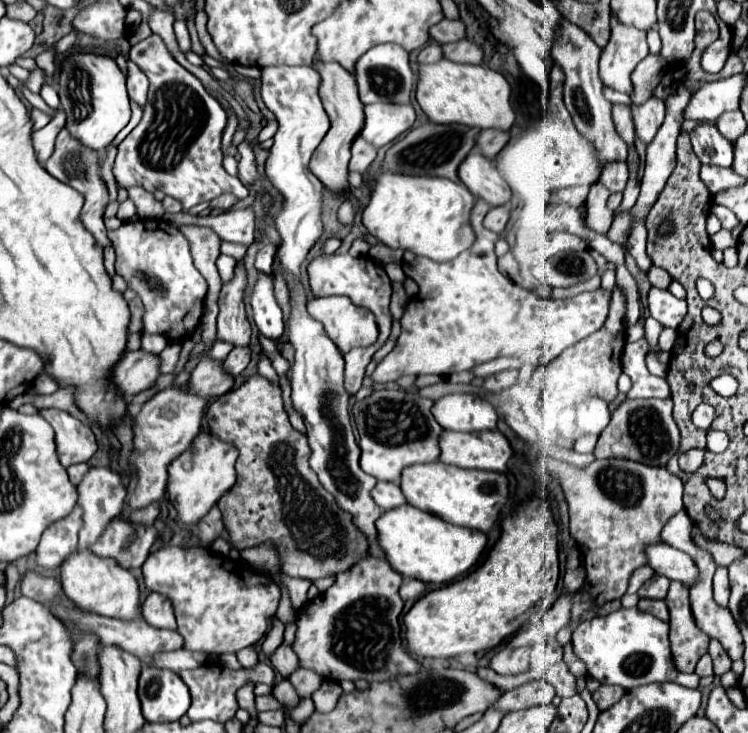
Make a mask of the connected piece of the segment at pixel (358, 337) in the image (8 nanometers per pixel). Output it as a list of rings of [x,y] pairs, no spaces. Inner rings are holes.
[[[346,296],[314,298],[308,302],[308,314],[324,324],[326,334],[342,354],[356,346],[370,346],[378,338],[374,314],[352,304]]]

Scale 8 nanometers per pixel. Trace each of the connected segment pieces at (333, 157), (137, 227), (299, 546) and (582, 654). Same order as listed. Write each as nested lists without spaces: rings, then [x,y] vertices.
[[[314,62],[314,70],[320,74],[320,98],[324,104],[324,110],[330,116],[330,130],[326,138],[320,142],[320,146],[314,152],[314,160],[310,160],[310,170],[316,178],[324,182],[324,186],[330,192],[344,192],[348,190],[348,160],[350,160],[350,146],[354,138],[358,136],[358,130],[364,126],[364,104],[358,96],[358,84],[356,76],[342,68],[338,62]]]
[[[148,218],[126,222],[118,230],[108,232],[108,238],[116,250],[116,274],[124,278],[128,288],[134,290],[144,304],[142,332],[162,334],[170,342],[188,338],[200,324],[208,286],[192,262],[182,232],[166,220]]]
[[[260,374],[250,376],[238,388],[232,388],[208,406],[206,424],[208,432],[214,438],[232,444],[240,452],[236,460],[236,484],[218,502],[224,528],[228,530],[230,544],[236,550],[246,550],[264,542],[272,542],[278,552],[282,572],[288,576],[306,578],[310,582],[346,572],[368,556],[368,540],[354,524],[352,514],[338,506],[336,498],[322,488],[314,470],[310,470],[308,458],[312,450],[306,436],[290,426],[278,386],[274,386]]]
[[[620,608],[604,618],[592,618],[582,622],[572,634],[572,646],[574,654],[586,664],[588,676],[596,678],[600,684],[632,690],[636,686],[666,682],[668,678],[674,678],[674,682],[682,686],[698,688],[698,674],[674,672],[668,630],[668,622],[652,616],[650,612],[642,612],[638,608]]]

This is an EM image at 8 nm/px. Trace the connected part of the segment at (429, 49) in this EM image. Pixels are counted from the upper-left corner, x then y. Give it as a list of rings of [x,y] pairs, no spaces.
[[[428,44],[420,54],[418,54],[418,62],[438,62],[442,58],[442,46],[440,44]]]

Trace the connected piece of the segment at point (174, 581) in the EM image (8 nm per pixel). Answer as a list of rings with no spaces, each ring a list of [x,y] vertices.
[[[164,546],[146,558],[142,572],[146,588],[150,592],[158,592],[170,598],[178,622],[178,632],[184,638],[184,648],[202,652],[206,656],[236,654],[246,646],[254,646],[258,640],[266,636],[270,618],[276,614],[280,604],[280,586],[270,576],[254,570],[252,566],[246,566],[246,562],[242,560],[232,560],[214,554],[212,550],[206,550],[202,546],[192,548]]]

